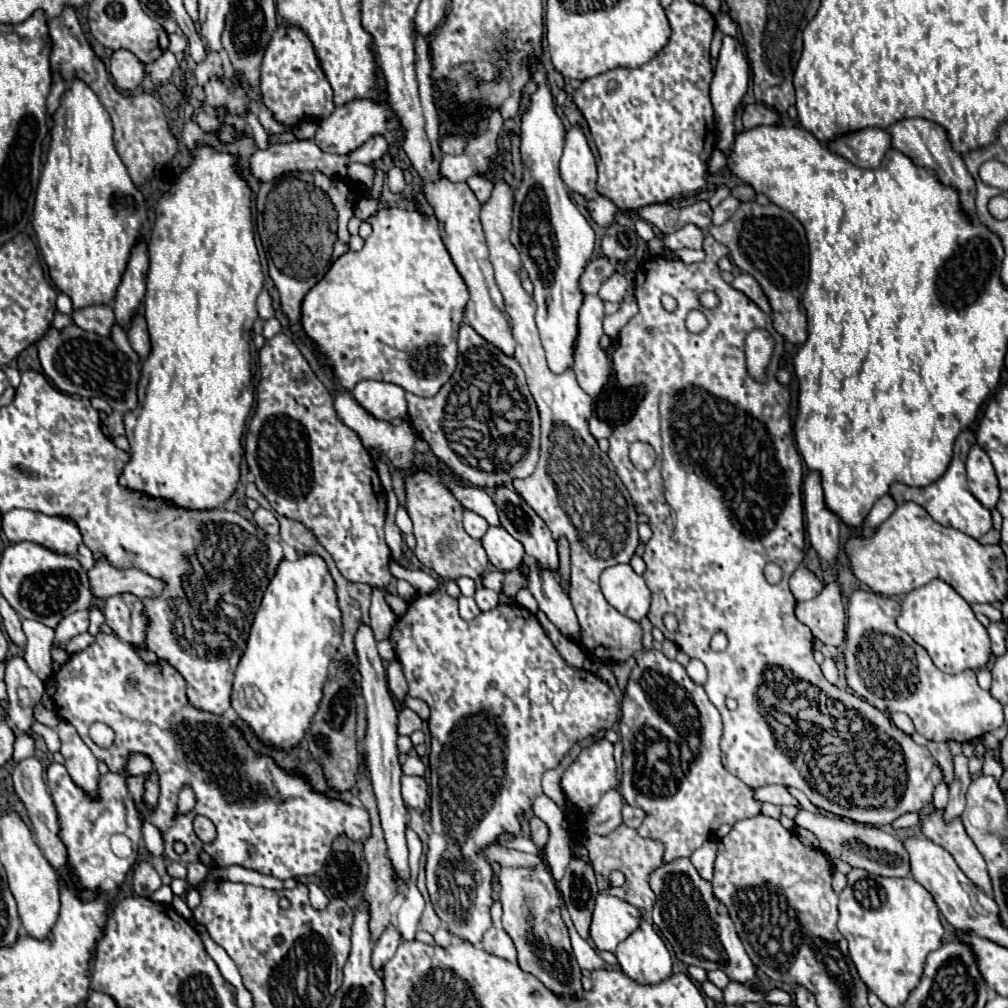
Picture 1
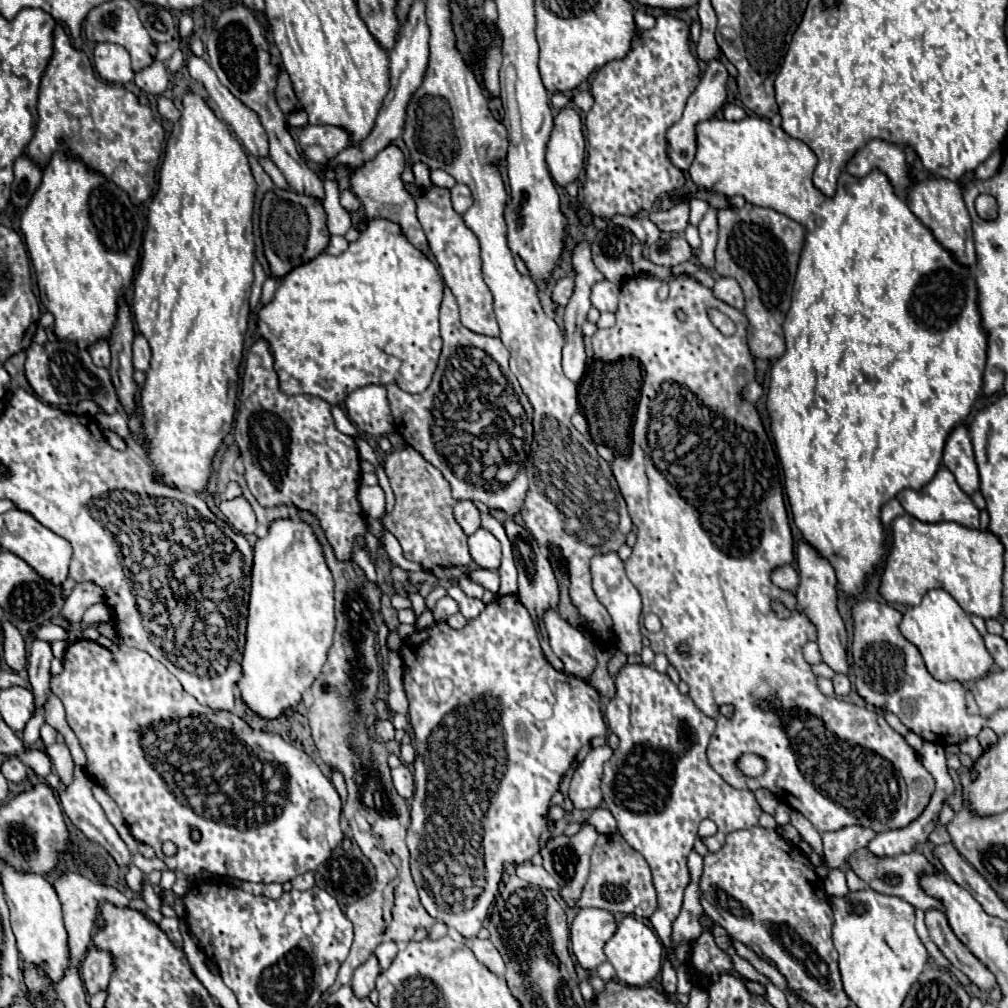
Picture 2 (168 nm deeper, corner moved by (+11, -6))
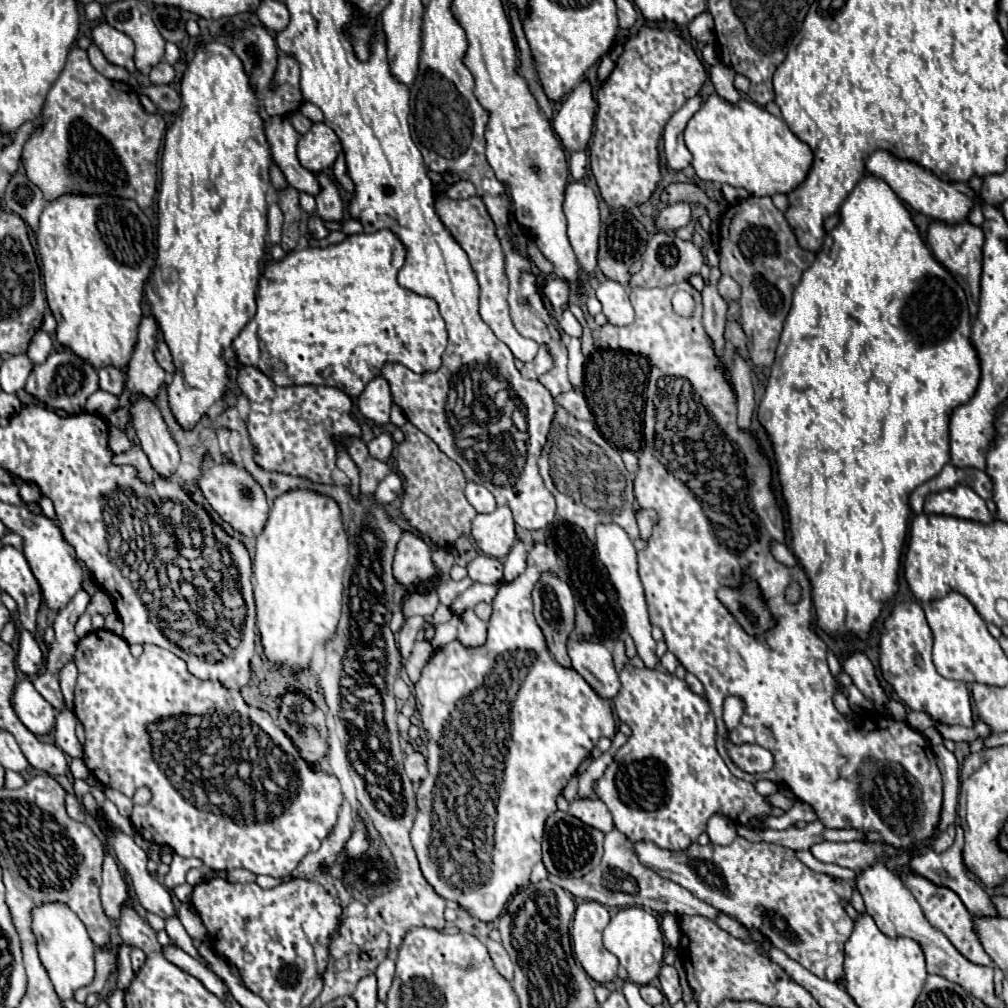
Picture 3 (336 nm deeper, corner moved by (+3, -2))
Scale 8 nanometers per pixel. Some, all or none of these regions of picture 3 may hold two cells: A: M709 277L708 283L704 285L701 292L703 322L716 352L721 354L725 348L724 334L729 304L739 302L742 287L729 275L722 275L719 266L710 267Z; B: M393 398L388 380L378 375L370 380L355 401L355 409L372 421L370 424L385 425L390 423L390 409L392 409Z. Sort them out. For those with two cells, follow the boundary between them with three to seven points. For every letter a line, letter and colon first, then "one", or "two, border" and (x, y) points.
A: two, border (722, 275), (718, 279), (717, 290), (728, 304)
B: one

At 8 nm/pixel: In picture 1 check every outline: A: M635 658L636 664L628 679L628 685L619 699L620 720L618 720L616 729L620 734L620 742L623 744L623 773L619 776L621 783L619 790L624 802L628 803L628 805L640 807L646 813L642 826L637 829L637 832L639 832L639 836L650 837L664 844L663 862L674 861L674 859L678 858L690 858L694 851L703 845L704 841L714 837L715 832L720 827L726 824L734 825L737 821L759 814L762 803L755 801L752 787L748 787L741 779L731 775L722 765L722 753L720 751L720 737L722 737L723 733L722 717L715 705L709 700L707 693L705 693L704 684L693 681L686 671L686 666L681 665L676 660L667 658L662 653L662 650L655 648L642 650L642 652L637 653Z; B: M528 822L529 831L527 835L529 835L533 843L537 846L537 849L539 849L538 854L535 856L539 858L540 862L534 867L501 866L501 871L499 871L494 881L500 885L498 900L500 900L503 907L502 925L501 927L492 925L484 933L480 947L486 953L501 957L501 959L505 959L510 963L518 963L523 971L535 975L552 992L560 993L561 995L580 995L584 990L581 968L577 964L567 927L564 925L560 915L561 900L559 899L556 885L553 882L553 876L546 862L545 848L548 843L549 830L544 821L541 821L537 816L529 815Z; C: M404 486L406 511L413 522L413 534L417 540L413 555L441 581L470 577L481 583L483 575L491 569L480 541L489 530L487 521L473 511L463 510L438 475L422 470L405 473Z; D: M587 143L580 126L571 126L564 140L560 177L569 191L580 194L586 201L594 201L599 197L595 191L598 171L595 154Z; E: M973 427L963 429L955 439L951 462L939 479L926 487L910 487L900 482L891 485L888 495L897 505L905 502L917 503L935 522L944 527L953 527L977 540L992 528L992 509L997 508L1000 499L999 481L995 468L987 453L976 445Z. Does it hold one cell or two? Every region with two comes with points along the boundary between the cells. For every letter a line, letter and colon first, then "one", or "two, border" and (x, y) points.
A: one
B: two, border (502, 927), (514, 945), (517, 962)
C: two, border (464, 510), (461, 519), (462, 526), (471, 536), (479, 540)
D: one
E: two, border (975, 443), (969, 449), (965, 461), (966, 483), (970, 492), (990, 512)

